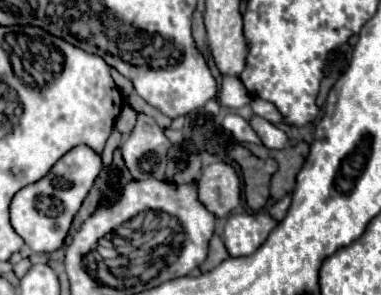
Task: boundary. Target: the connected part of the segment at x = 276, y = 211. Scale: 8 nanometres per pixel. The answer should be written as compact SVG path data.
M292 195L282 197L280 201L276 201L276 203L274 203L274 207L270 209L270 215L272 215L276 221L282 221L282 219L286 217L288 209L290 209L290 203L292 203Z

